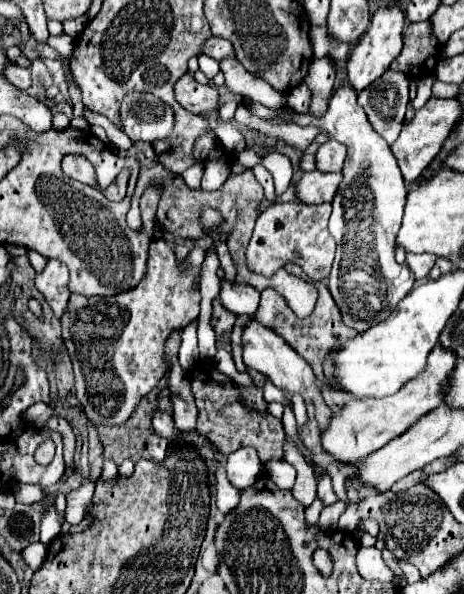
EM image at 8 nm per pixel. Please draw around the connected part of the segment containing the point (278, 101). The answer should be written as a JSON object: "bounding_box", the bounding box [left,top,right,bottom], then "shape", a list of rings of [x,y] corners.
{"bounding_box":[221,60,285,108],"shape":[[[221,60],[221,72],[225,74],[225,86],[243,98],[251,98],[255,102],[261,102],[267,108],[283,108],[285,106],[285,96],[281,92],[273,90],[271,84],[265,84],[261,76],[253,76],[251,72],[245,72],[241,68],[239,60]]]}

